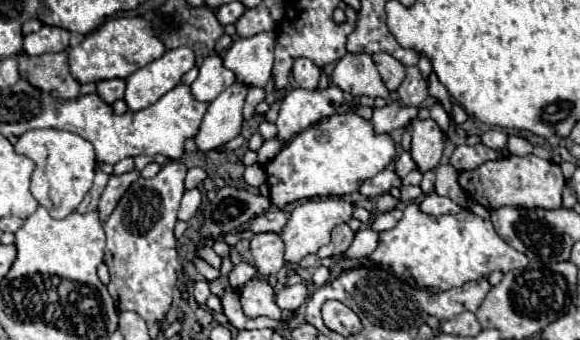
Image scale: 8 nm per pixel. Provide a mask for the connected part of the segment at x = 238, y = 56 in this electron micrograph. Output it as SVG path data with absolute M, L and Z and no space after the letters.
M259 33L247 39L235 39L223 55L223 65L235 73L235 81L249 87L265 87L273 69L275 33Z

